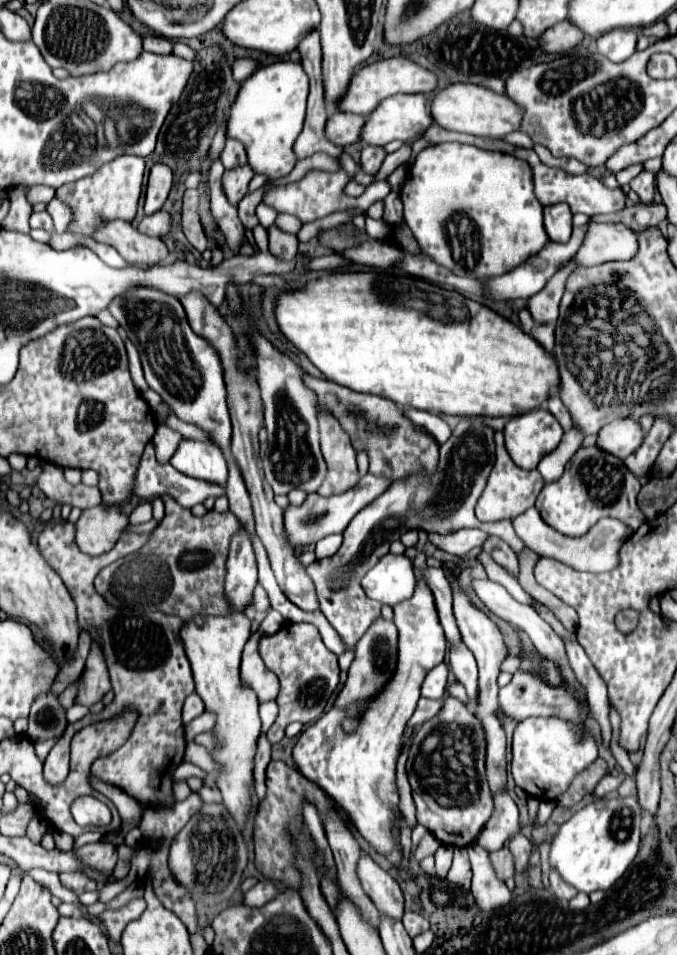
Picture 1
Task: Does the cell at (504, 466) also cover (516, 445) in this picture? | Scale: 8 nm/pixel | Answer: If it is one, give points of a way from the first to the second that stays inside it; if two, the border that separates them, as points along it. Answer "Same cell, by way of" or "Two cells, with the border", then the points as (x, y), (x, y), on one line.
Two cells, with the border (503, 431), (507, 452), (509, 452), (511, 458), (515, 461), (515, 464), (517, 464), (519, 468), (524, 468), (525, 470), (537, 469)

